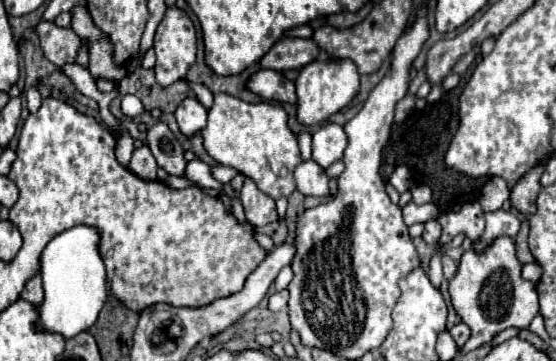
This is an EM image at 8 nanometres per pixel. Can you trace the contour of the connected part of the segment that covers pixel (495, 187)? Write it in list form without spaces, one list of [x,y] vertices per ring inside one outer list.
[[[487,181],[483,185],[483,191],[481,191],[481,197],[479,197],[479,203],[481,207],[491,207],[491,209],[499,209],[503,205],[503,201],[509,199],[509,187],[505,181]]]

